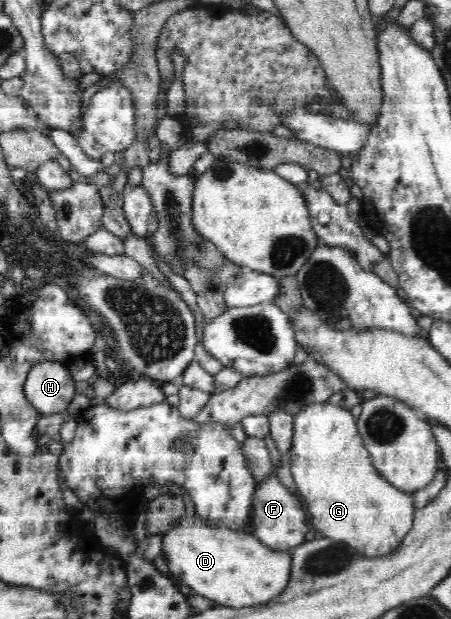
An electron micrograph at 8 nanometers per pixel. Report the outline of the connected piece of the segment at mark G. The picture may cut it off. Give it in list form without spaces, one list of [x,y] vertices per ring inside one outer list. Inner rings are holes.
[[[311,403],[302,407],[294,416],[294,444],[290,451],[291,472],[297,486],[296,494],[305,499],[306,512],[311,517],[311,525],[323,538],[335,542],[355,545],[363,555],[376,557],[391,554],[412,528],[414,521],[414,501],[407,493],[391,485],[375,470],[370,451],[359,434],[355,417],[346,407],[329,403]]]

